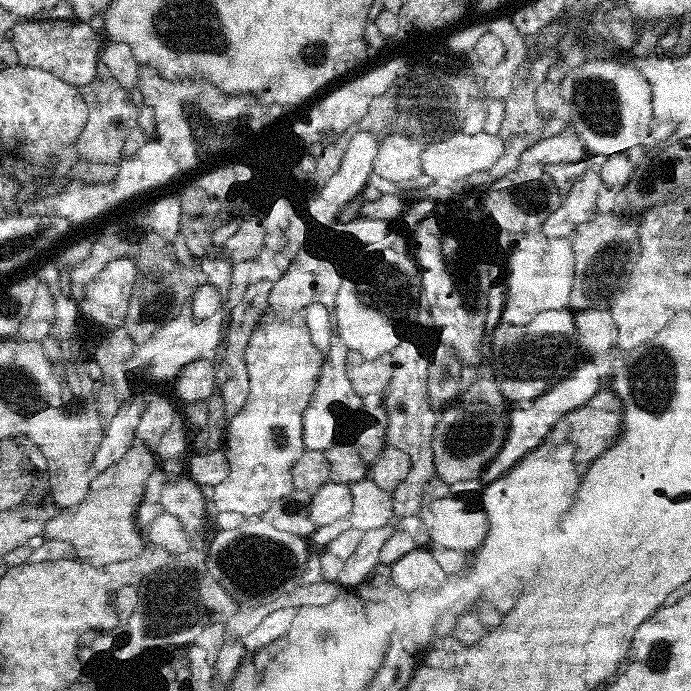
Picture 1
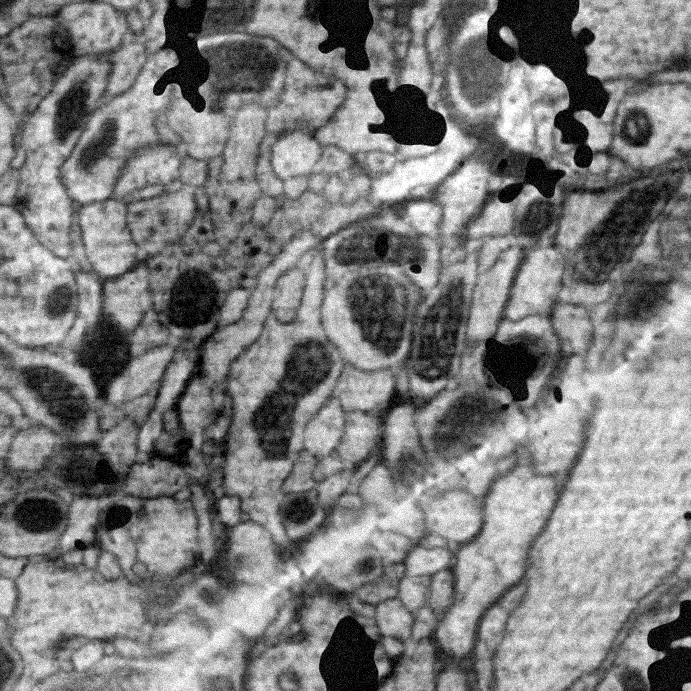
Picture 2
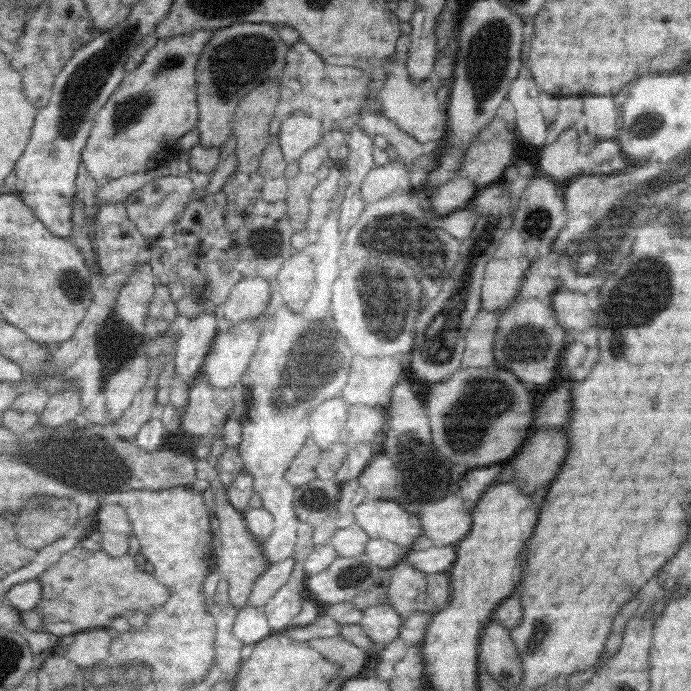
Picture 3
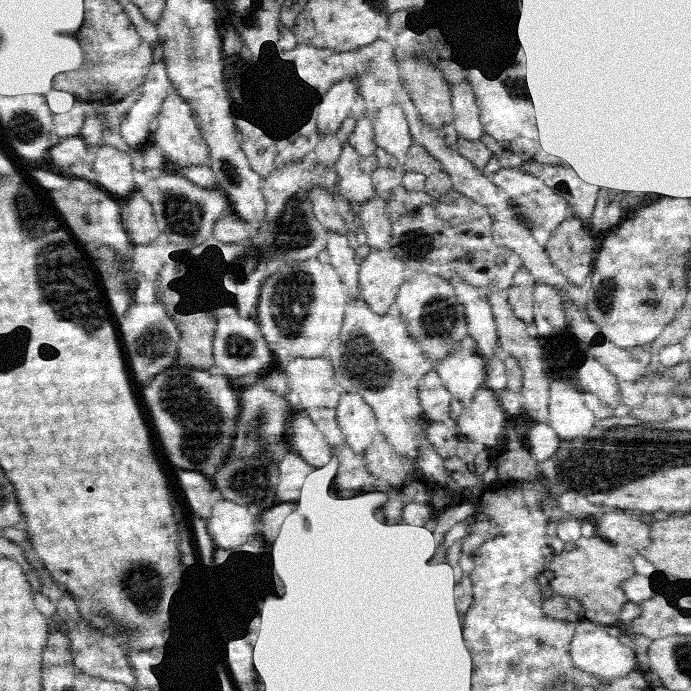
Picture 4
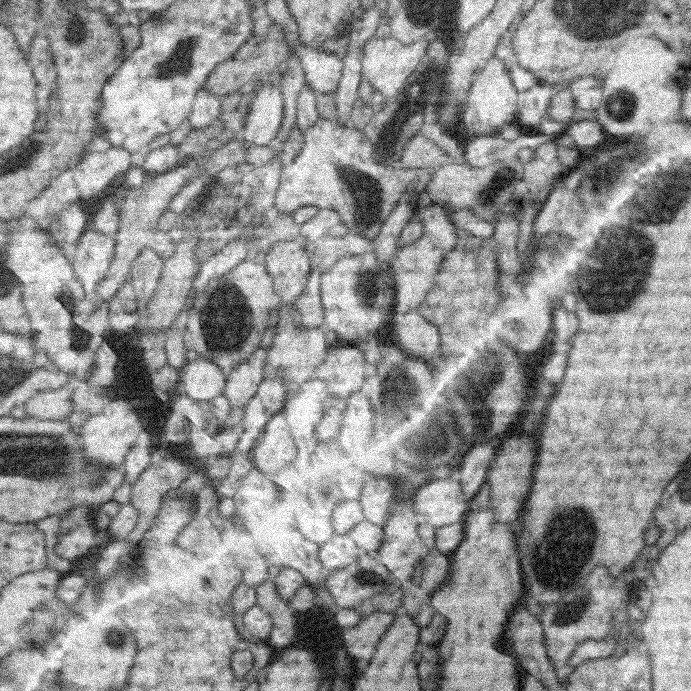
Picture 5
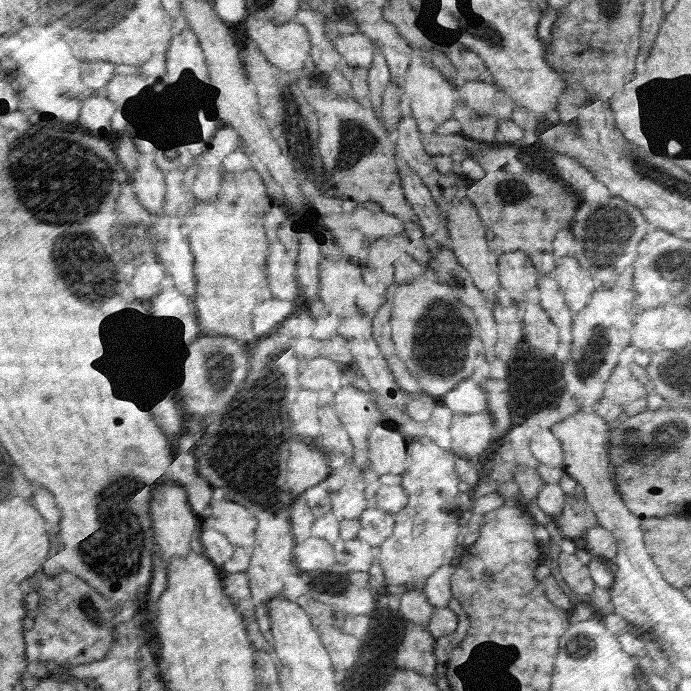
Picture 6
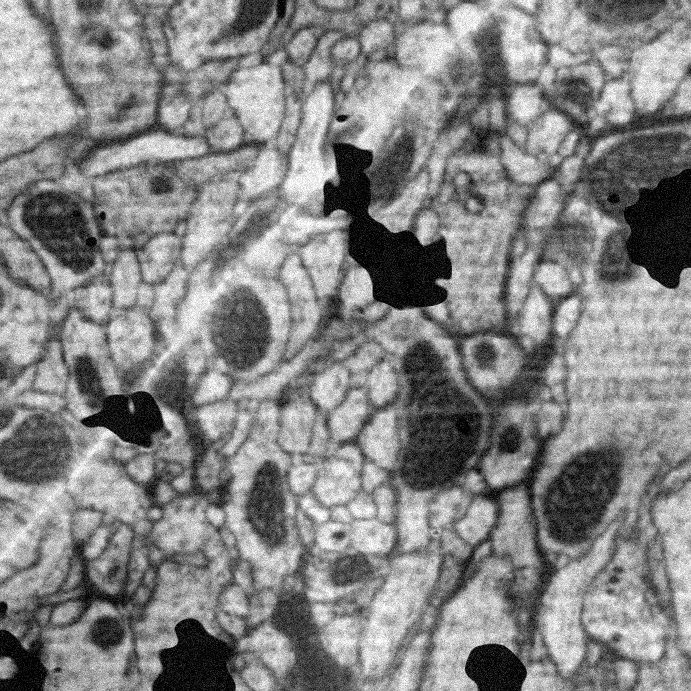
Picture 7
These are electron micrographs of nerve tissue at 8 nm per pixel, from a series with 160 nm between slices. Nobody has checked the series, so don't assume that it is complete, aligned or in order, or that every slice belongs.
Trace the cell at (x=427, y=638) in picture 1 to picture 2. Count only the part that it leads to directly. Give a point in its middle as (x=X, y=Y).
(x=394, y=621)

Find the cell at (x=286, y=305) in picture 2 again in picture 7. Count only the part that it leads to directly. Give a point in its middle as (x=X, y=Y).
(x=323, y=256)

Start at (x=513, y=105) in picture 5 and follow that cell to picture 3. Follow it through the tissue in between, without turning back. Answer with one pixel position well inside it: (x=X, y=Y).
(x=490, y=159)

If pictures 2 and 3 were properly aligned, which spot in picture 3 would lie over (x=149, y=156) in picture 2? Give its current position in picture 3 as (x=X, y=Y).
(x=156, y=151)

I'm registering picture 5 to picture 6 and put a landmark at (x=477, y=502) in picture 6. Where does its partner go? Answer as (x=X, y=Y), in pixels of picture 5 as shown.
(x=206, y=505)

